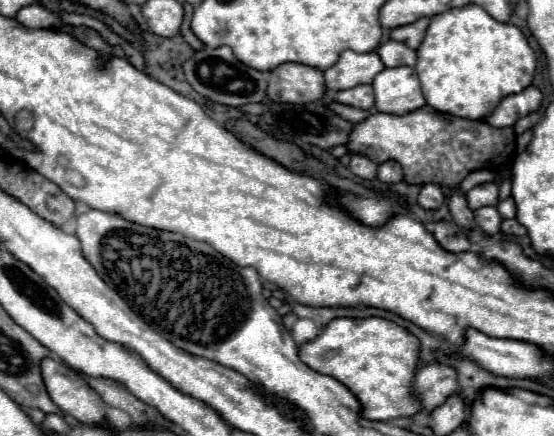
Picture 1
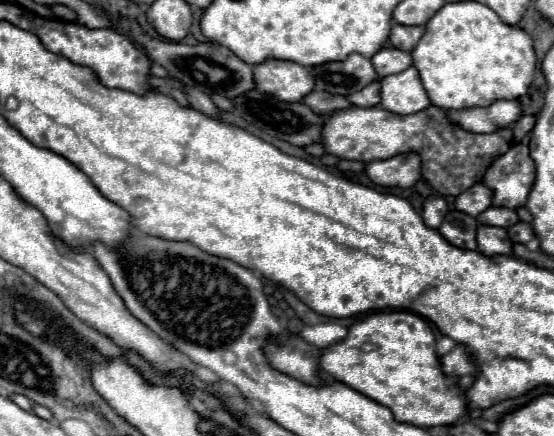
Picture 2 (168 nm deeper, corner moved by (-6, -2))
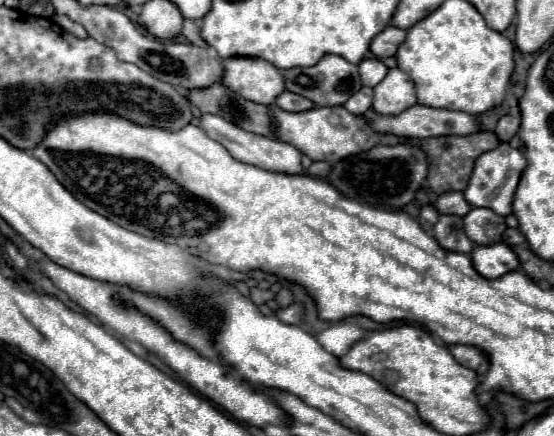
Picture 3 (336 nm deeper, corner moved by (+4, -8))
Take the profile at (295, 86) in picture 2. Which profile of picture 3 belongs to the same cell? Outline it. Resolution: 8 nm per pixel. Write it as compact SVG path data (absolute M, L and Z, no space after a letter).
M228 58L226 62L226 86L242 94L242 98L256 104L274 104L274 100L286 90L284 76L276 66L260 58Z

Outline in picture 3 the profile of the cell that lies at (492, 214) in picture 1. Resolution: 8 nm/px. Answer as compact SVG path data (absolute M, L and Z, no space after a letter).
M472 208L464 216L464 230L474 244L486 246L500 240L506 230L506 222L490 208Z

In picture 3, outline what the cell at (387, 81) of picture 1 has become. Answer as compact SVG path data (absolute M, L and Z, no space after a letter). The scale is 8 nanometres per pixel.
M400 68L388 70L386 78L374 88L372 110L382 116L398 116L416 104L416 90L410 76Z

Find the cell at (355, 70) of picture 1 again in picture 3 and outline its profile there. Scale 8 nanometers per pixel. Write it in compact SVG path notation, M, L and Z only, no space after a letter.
M324 56L316 66L290 68L290 70L282 70L282 74L286 78L286 90L310 98L316 106L340 106L346 102L346 98L350 98L362 88L358 66L344 60L342 56Z

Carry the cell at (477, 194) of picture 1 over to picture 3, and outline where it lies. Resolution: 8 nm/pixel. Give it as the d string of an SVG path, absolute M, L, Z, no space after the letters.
M448 192L438 196L436 200L436 210L440 214L456 214L456 216L466 216L470 212L470 204L466 202L462 192Z

